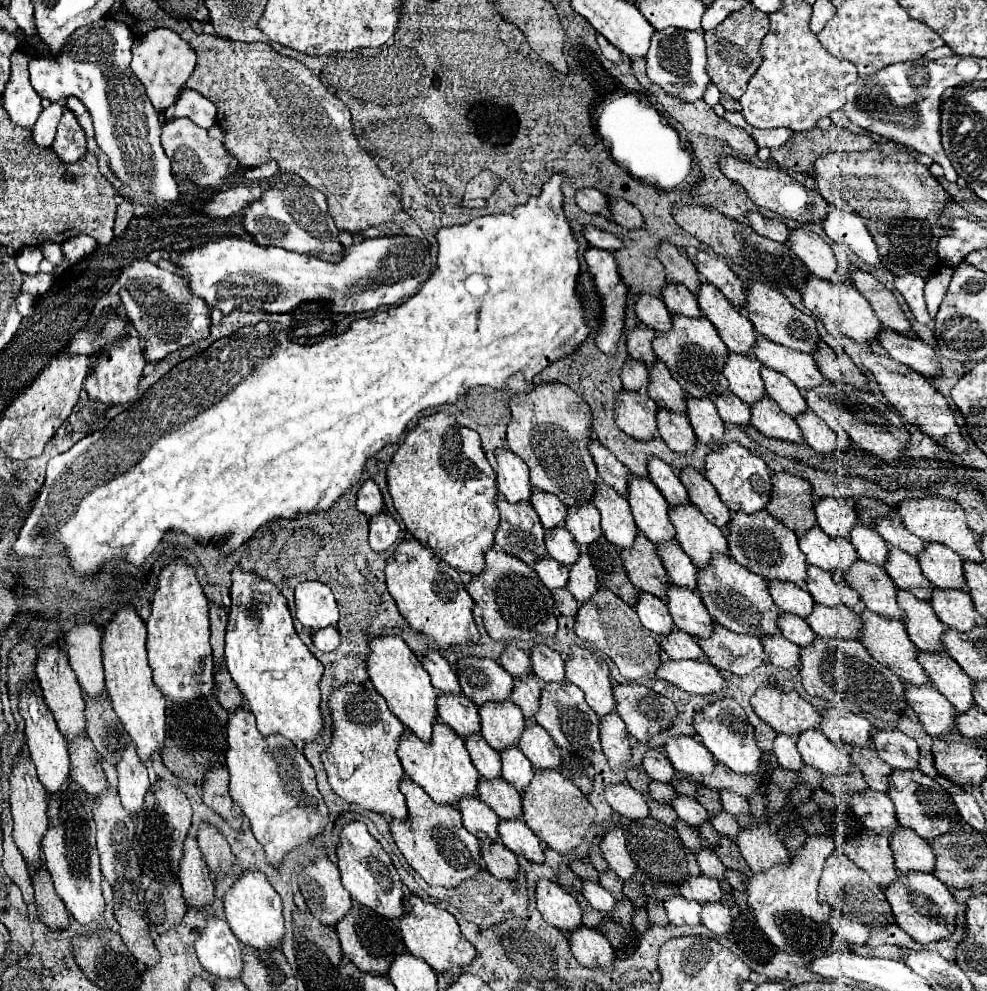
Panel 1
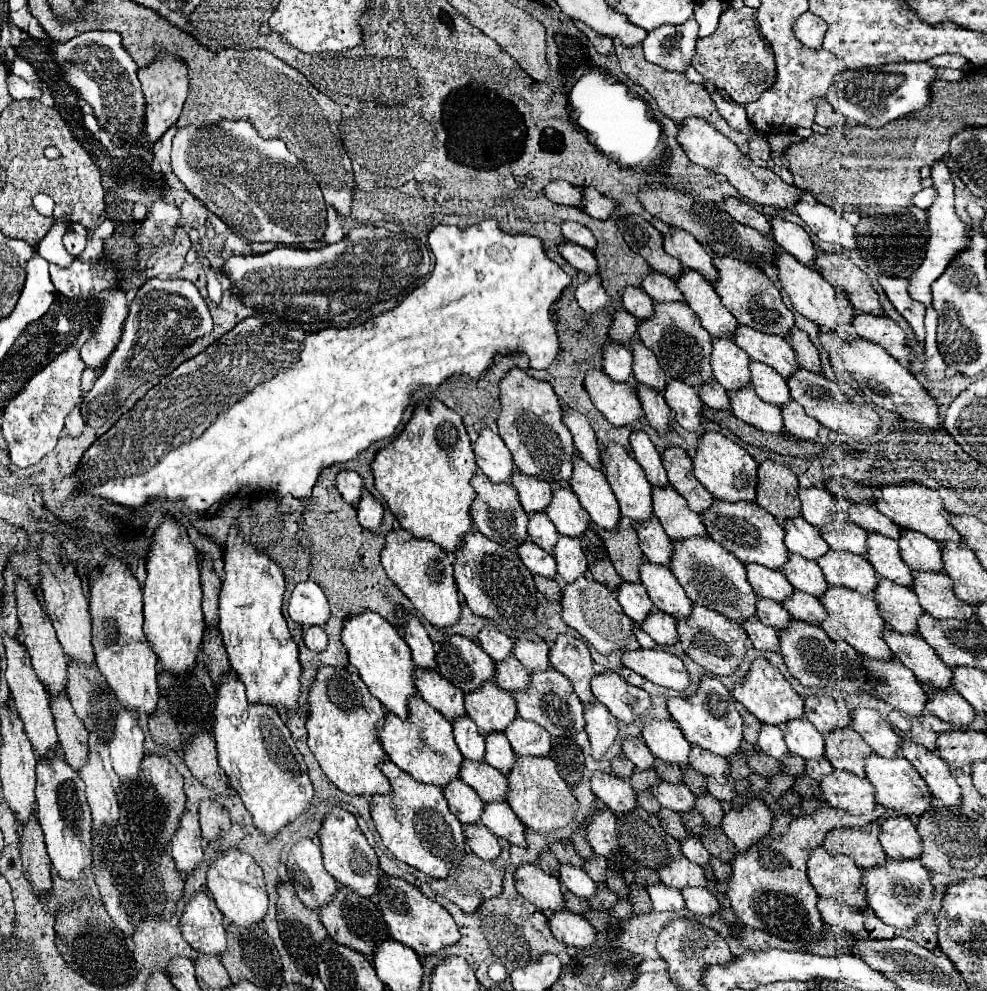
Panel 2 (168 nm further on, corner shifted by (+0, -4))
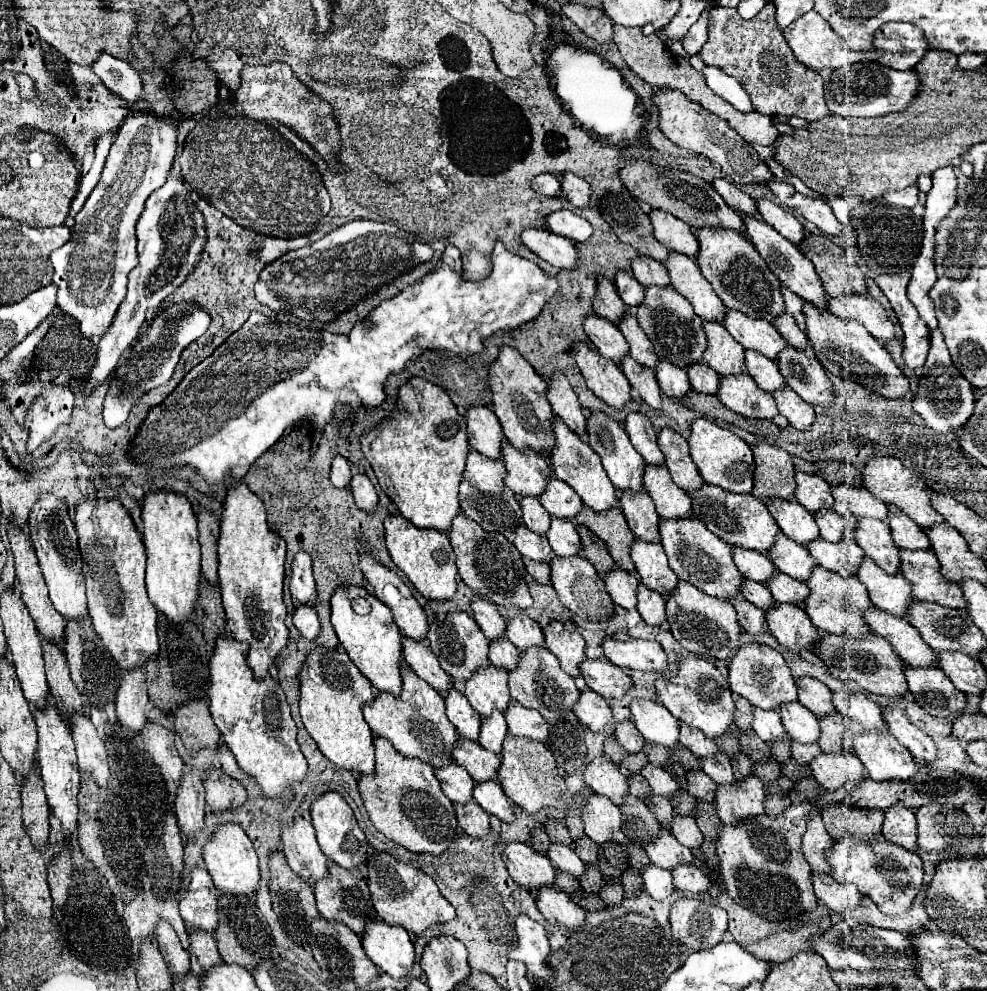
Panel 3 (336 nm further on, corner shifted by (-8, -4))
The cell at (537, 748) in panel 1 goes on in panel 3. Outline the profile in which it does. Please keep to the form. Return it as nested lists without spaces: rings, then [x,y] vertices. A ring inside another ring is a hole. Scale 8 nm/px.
[[[512,700],[504,716],[508,722],[508,732],[512,736],[528,738],[528,740],[536,740],[536,742],[548,740],[548,722],[542,718],[540,712],[524,708],[516,700]]]

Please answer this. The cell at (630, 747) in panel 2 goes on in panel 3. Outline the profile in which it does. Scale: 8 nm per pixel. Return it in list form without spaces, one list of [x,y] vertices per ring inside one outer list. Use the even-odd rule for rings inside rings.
[[[624,722],[624,724],[616,724],[616,740],[630,752],[644,752],[644,736],[636,730],[636,726],[632,722]]]

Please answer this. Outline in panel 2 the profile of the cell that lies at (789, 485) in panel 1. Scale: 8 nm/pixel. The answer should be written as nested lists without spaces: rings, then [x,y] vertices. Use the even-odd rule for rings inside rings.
[[[764,460],[758,464],[758,486],[756,486],[756,502],[768,510],[778,524],[788,518],[800,514],[798,500],[798,480],[796,474],[772,460]]]

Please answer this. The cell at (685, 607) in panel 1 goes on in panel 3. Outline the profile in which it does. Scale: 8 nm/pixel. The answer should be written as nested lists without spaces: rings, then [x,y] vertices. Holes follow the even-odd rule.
[[[634,540],[630,550],[632,562],[640,574],[640,582],[664,598],[678,586],[678,576],[668,566],[668,558],[660,544],[646,544]]]

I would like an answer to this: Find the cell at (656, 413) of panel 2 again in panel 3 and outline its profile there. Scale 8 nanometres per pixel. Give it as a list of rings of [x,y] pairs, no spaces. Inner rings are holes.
[[[624,358],[624,364],[620,364],[624,376],[628,376],[632,388],[640,394],[640,398],[654,410],[662,408],[662,394],[660,394],[660,386],[658,380],[654,376],[652,370],[648,370],[646,366],[640,366],[634,362],[634,358]]]

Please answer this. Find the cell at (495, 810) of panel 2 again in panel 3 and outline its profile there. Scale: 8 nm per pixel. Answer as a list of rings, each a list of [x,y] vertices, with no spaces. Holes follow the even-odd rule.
[[[484,782],[484,784],[476,784],[476,798],[474,798],[488,814],[496,816],[498,820],[506,822],[506,824],[514,824],[516,816],[514,816],[514,808],[510,804],[510,800],[506,798],[504,790],[500,788],[498,782]]]

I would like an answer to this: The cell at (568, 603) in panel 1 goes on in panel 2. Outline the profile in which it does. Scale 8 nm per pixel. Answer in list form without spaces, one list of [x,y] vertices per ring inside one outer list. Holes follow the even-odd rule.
[[[534,576],[534,582],[536,582],[536,588],[538,592],[542,592],[548,600],[560,600],[560,584],[552,578],[546,578],[546,576]]]

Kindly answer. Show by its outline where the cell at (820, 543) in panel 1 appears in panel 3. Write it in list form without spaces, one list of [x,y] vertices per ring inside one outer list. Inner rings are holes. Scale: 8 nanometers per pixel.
[[[768,500],[766,506],[780,530],[800,546],[808,546],[812,540],[820,538],[814,516],[796,500]]]

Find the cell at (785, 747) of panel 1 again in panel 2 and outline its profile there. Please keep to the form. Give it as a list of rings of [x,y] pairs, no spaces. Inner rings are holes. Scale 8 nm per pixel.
[[[762,724],[760,726],[760,734],[758,734],[758,748],[762,752],[766,752],[768,756],[780,760],[788,754],[788,748],[786,748],[786,742],[784,742],[784,736],[782,736],[782,730],[778,726],[768,726],[768,724]]]

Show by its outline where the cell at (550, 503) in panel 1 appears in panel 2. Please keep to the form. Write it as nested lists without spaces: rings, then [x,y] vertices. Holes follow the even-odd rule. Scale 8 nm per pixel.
[[[520,470],[512,472],[512,486],[518,492],[518,500],[526,514],[544,512],[552,500],[552,488],[548,482],[540,478],[532,478],[522,474]]]

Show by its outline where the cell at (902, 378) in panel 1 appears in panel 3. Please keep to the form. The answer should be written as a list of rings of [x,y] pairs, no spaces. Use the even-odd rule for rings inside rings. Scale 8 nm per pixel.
[[[804,302],[804,318],[808,340],[812,340],[816,358],[828,372],[844,380],[858,382],[868,390],[876,390],[876,394],[882,394],[888,400],[908,400],[910,394],[908,376],[896,366],[888,350],[876,338],[872,338],[868,330],[864,330],[864,326],[852,320],[836,318],[836,314],[820,310],[808,302]]]

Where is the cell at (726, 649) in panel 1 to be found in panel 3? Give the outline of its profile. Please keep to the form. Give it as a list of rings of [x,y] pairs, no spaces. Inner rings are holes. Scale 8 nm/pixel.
[[[680,580],[674,594],[666,598],[668,624],[672,628],[672,636],[692,654],[702,658],[718,658],[728,660],[728,650],[738,650],[742,628],[738,624],[736,610],[730,602],[712,598],[692,584]]]

